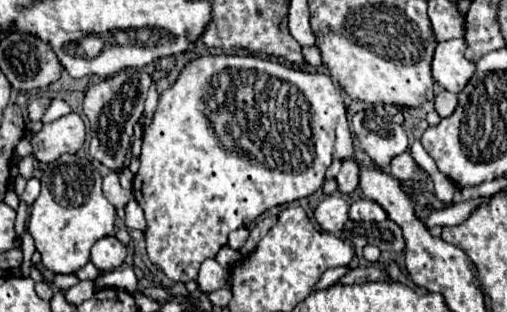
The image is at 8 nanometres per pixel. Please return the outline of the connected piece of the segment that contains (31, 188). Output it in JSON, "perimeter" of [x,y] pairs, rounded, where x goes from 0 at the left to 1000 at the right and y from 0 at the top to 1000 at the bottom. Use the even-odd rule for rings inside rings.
{"perimeter":[[[59,571],[55,577],[55,590],[51,590],[51,609],[47,609],[47,622],[39,628],[39,641],[47,647],[47,654],[63,654],[71,635],[75,635],[75,622],[79,622],[79,577],[75,571]]]}

